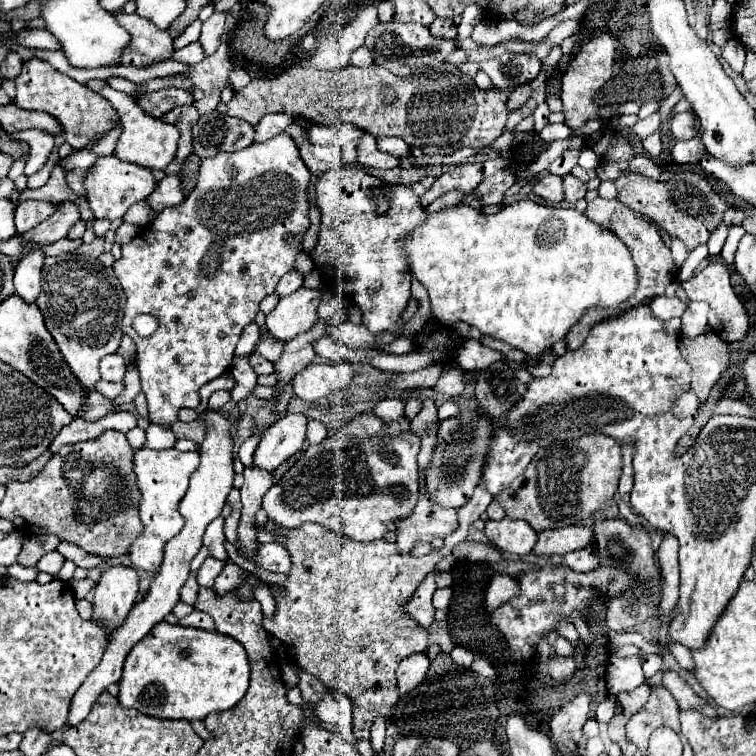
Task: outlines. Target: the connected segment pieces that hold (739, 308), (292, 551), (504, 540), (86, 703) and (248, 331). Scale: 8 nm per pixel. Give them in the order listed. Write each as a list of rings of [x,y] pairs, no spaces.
[[[710,262],[698,276],[690,278],[688,282],[682,282],[682,288],[686,290],[688,298],[696,298],[696,300],[706,300],[710,306],[708,312],[708,326],[718,334],[720,330],[720,338],[728,340],[728,342],[738,342],[746,336],[748,332],[748,316],[744,312],[742,302],[738,300],[738,296],[734,294],[730,282],[730,270],[726,264],[722,262]]]
[[[477,487],[470,500],[458,509],[458,530],[444,540],[440,550],[432,550],[428,556],[414,558],[410,554],[400,554],[396,550],[396,542],[388,542],[384,538],[372,542],[358,542],[344,532],[334,532],[316,522],[306,522],[300,528],[284,528],[276,522],[266,522],[270,532],[276,532],[284,538],[284,548],[292,558],[292,568],[288,578],[282,584],[268,584],[260,580],[256,574],[250,574],[242,586],[238,588],[240,600],[254,600],[254,588],[266,584],[274,596],[276,612],[274,616],[264,616],[262,626],[264,630],[282,640],[286,652],[294,658],[296,666],[312,674],[314,678],[322,680],[322,684],[334,684],[336,690],[344,692],[354,706],[354,736],[358,740],[370,740],[370,726],[376,718],[390,718],[394,704],[398,702],[398,688],[396,688],[396,666],[414,652],[424,652],[428,646],[430,632],[420,628],[406,612],[404,604],[412,598],[420,582],[436,570],[436,564],[452,554],[452,548],[466,540],[470,525],[479,519],[492,502],[493,496],[484,488]]]
[[[504,518],[502,522],[486,520],[484,534],[494,546],[504,548],[504,552],[520,556],[532,552],[538,538],[538,534],[532,530],[530,524],[526,524],[526,520],[512,520],[512,518]]]
[[[204,410],[202,414],[198,414],[198,420],[202,420],[208,426],[208,436],[202,442],[200,448],[200,466],[196,468],[194,476],[190,478],[190,488],[186,492],[186,496],[180,502],[180,514],[186,520],[186,526],[182,528],[182,532],[178,536],[174,536],[166,548],[164,548],[164,560],[160,570],[156,572],[150,592],[146,594],[146,598],[142,602],[136,602],[134,608],[130,610],[130,614],[126,616],[124,624],[120,624],[120,628],[116,628],[110,636],[108,648],[100,660],[100,664],[88,674],[88,678],[84,680],[84,684],[76,690],[72,702],[70,702],[70,714],[66,720],[66,726],[76,726],[80,724],[88,712],[92,710],[96,698],[106,692],[106,688],[114,682],[120,680],[122,676],[122,666],[124,660],[130,652],[130,648],[134,644],[138,644],[160,620],[164,620],[166,614],[172,612],[172,608],[176,606],[176,602],[180,600],[180,588],[184,586],[188,574],[190,574],[190,562],[192,558],[198,554],[198,550],[202,548],[202,536],[206,532],[206,526],[220,516],[224,504],[226,504],[226,496],[232,490],[232,478],[234,478],[234,470],[232,470],[232,460],[234,460],[234,452],[232,452],[232,424],[228,420],[228,414],[222,414],[218,410]]]
[[[254,322],[248,324],[248,326],[244,328],[244,332],[242,332],[242,338],[240,338],[238,346],[236,346],[236,354],[238,354],[238,356],[242,356],[242,354],[248,356],[248,354],[252,354],[258,338],[260,338],[260,328],[258,328]]]

